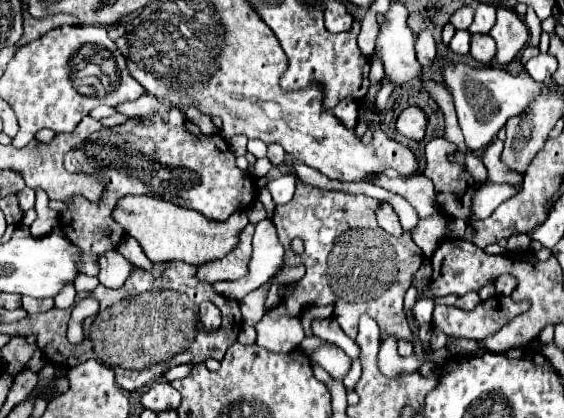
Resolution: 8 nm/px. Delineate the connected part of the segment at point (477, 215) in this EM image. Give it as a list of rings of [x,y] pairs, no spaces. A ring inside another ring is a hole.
[[[492,181],[482,183],[472,197],[472,207],[470,207],[472,215],[470,215],[470,219],[478,221],[478,219],[484,219],[484,217],[490,217],[494,213],[494,209],[502,201],[510,199],[518,189],[520,187],[512,187],[508,183],[492,183]]]

